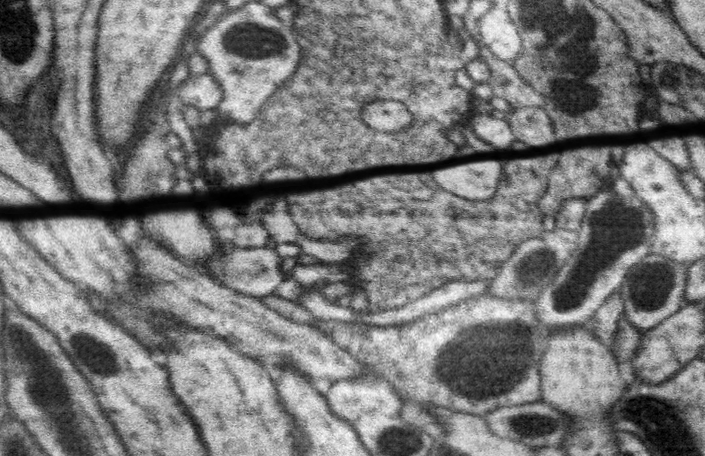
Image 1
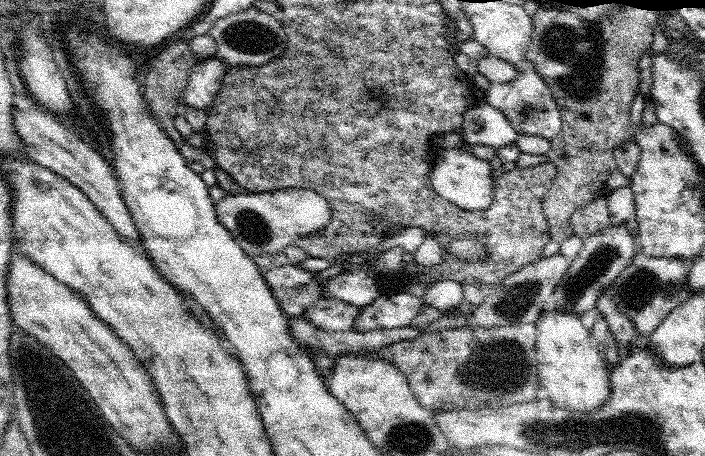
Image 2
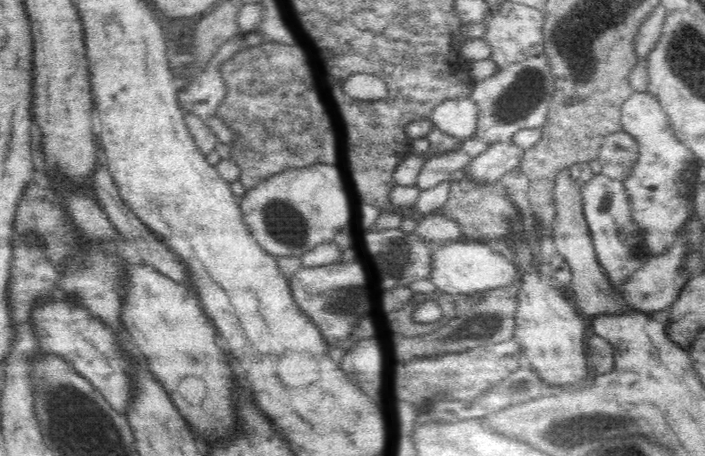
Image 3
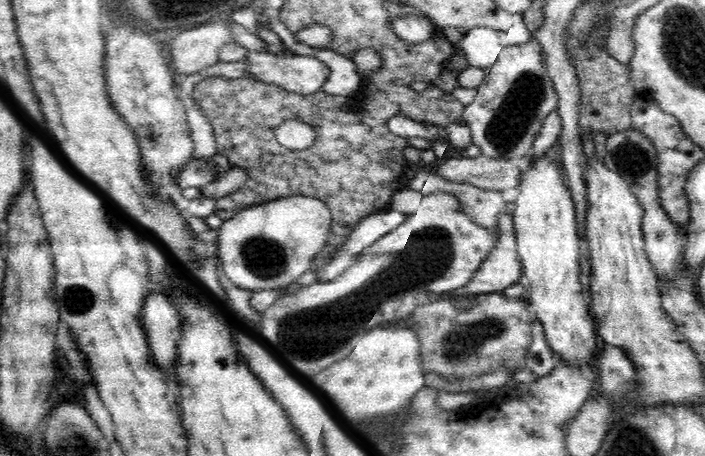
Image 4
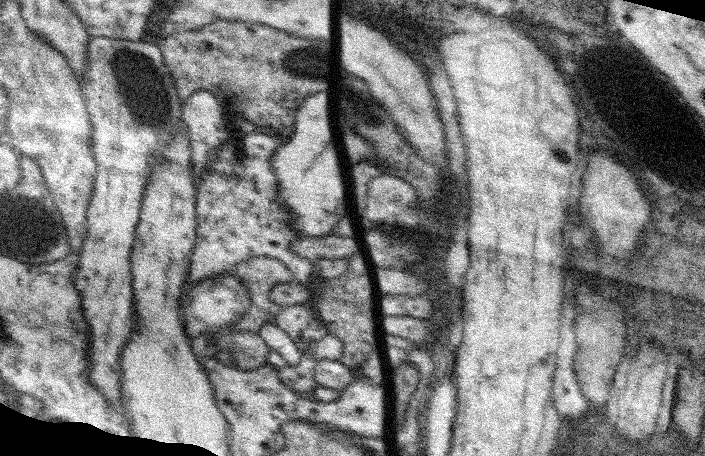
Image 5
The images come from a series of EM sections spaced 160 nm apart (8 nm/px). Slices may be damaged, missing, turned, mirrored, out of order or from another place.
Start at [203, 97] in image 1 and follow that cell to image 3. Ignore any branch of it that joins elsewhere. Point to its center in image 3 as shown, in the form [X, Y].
[202, 96]

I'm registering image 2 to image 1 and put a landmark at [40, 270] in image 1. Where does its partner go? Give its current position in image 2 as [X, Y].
[38, 272]

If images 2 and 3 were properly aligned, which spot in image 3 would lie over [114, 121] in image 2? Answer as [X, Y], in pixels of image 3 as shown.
[120, 116]

